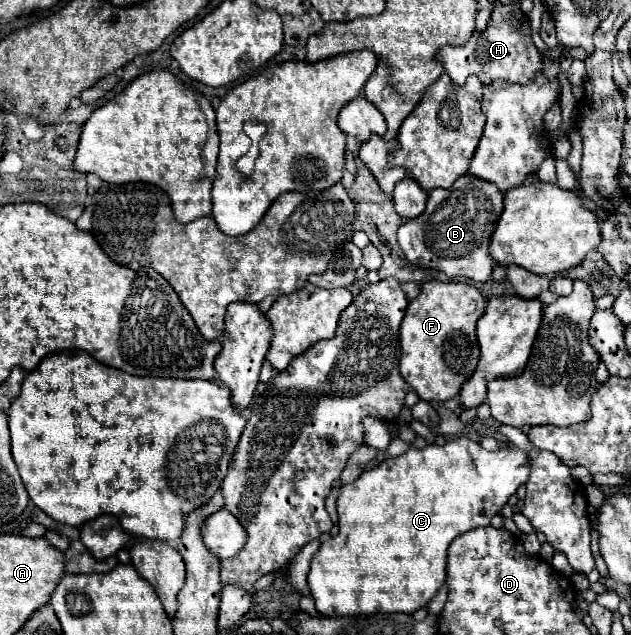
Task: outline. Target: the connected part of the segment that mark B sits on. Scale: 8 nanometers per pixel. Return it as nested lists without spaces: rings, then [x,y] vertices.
[[[470,175],[460,177],[450,189],[432,189],[426,211],[398,229],[398,245],[412,265],[444,271],[450,279],[466,277],[484,283],[494,267],[488,245],[502,215],[502,199],[504,195],[494,183],[470,179]]]

